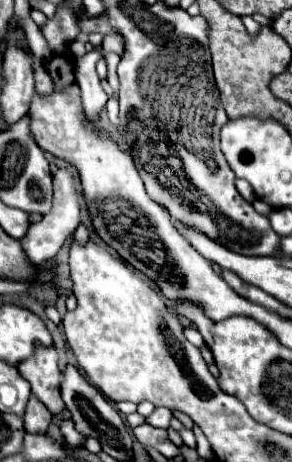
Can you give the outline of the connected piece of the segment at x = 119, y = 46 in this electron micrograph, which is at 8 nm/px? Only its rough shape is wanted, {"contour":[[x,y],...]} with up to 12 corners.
{"contour":[[117,32],[105,36],[107,52],[119,56],[125,52],[125,42]]}

